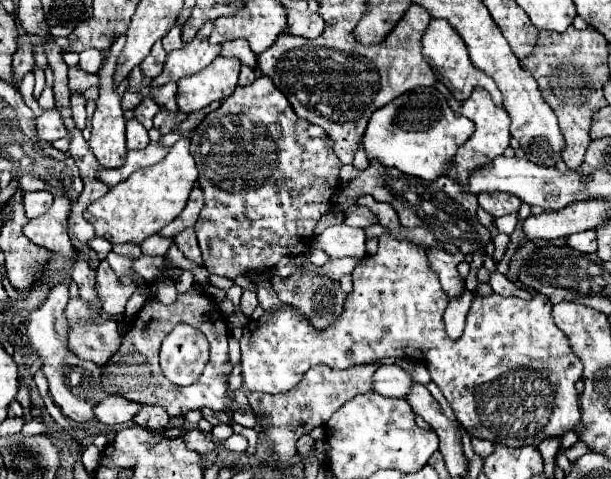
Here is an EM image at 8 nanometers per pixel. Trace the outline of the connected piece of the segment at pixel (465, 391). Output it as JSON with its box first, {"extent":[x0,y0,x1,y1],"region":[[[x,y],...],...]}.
{"extent":[240,233,582,447],"region":[[[384,233],[380,237],[378,253],[364,257],[352,271],[354,291],[346,297],[342,317],[334,327],[328,327],[322,333],[314,331],[314,327],[290,305],[284,305],[276,313],[264,313],[258,321],[250,321],[240,339],[244,387],[258,393],[284,393],[296,387],[302,375],[314,365],[346,369],[376,363],[384,357],[410,357],[426,361],[424,365],[428,367],[432,381],[440,387],[456,419],[470,437],[502,443],[506,447],[536,447],[548,437],[562,437],[568,433],[580,419],[574,385],[582,377],[582,363],[574,357],[568,339],[554,323],[551,316],[553,304],[548,297],[536,295],[534,299],[524,301],[494,293],[490,297],[474,299],[462,339],[452,341],[444,331],[446,293],[440,287],[438,273],[430,269],[426,249],[426,245],[414,245],[408,239],[396,239],[390,233]]]}

